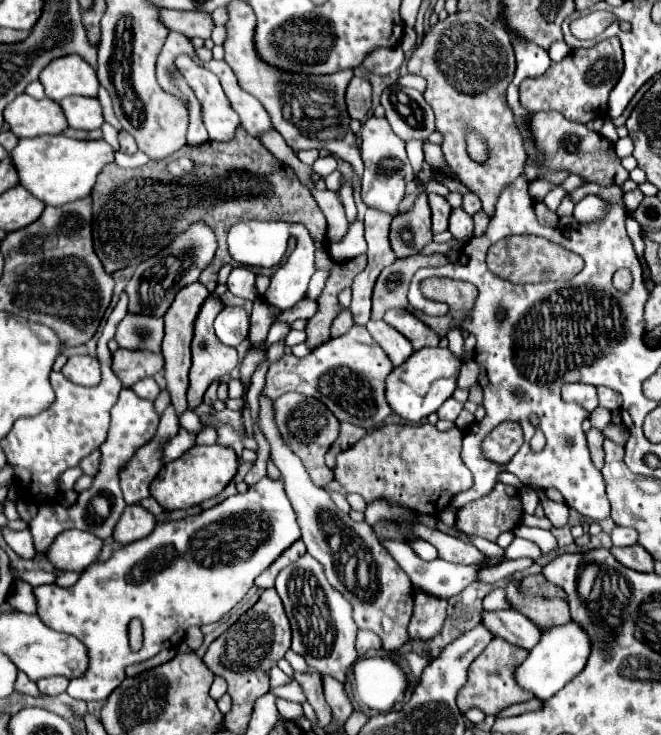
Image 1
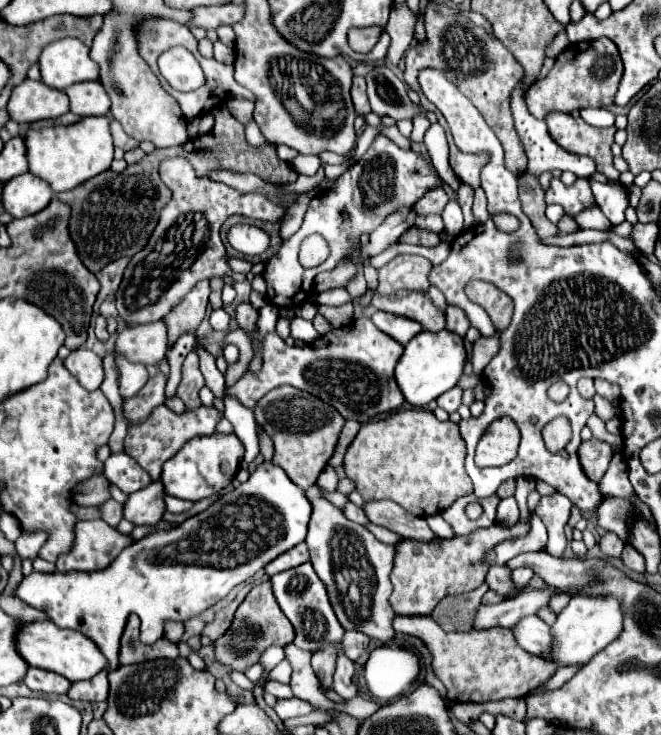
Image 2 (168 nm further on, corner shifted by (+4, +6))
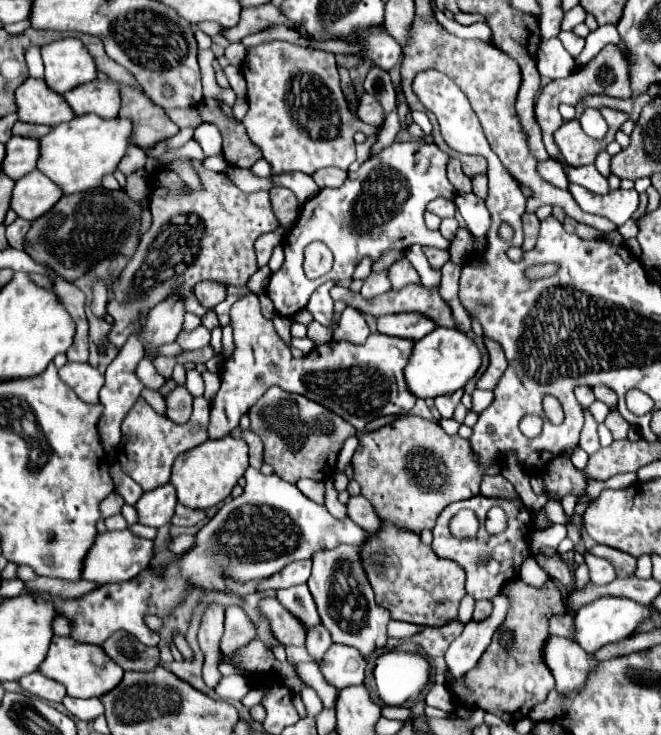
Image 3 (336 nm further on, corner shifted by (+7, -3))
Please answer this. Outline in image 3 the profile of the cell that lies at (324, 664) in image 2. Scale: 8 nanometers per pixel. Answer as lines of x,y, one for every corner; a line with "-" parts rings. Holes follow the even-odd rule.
321,625
317,631
309,631
309,633
307,633
307,643
305,643
305,647
307,647
307,653
315,659
317,665
323,663
323,655
325,655
325,651
327,651
331,645
333,645
331,635
329,635
329,631
325,631
323,625

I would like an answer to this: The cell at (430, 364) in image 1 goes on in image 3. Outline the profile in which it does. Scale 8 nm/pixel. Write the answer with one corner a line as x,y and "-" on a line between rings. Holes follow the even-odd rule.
437,327
423,339
415,341
413,353
405,367
405,381
409,391
415,397
427,399
427,397
437,397
437,395
455,393
457,389
463,389
467,381
477,373
479,367
481,367
481,353
467,335
459,333
457,329

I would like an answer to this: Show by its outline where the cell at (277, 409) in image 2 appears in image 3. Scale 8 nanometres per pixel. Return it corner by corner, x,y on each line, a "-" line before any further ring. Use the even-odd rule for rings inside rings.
271,387
249,411
251,431
257,433
265,445
265,463
275,467
275,475
289,483
297,483
307,477
313,481
325,481
335,471
337,453
343,441
355,435
355,429
345,423
333,411
313,403
303,395
287,393
279,387

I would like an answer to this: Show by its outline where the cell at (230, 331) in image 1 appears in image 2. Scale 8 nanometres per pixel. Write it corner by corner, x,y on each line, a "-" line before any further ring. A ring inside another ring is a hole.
218,308
218,310
214,310
214,312
210,314
210,326
212,326
214,330
228,332
228,322
230,322
230,316
228,316
222,308

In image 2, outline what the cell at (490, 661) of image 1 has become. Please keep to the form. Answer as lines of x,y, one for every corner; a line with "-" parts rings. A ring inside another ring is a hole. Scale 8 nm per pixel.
396,616
394,630
418,636
432,652
432,668
444,682
452,702
490,702
504,698
526,698
538,686
546,684
556,666
528,654
516,642
512,628
494,626
488,630
470,630
446,634
432,616

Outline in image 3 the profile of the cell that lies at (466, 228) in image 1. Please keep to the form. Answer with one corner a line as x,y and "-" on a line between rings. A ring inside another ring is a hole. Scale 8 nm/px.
451,217
451,219
443,219
443,221
441,221
439,231
441,231
441,235
443,235
445,239
453,239
453,235
455,235
457,227
459,227
457,219
453,219
453,217

